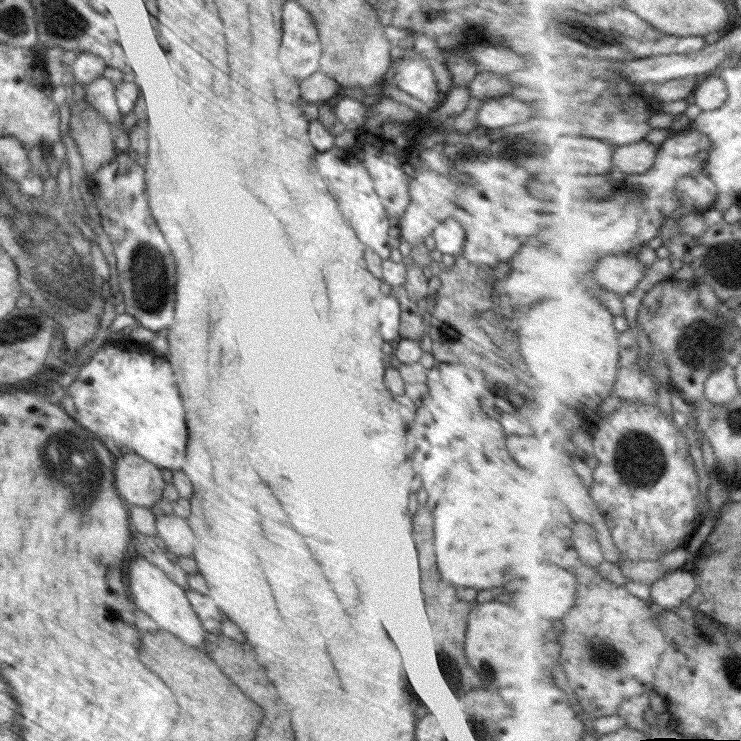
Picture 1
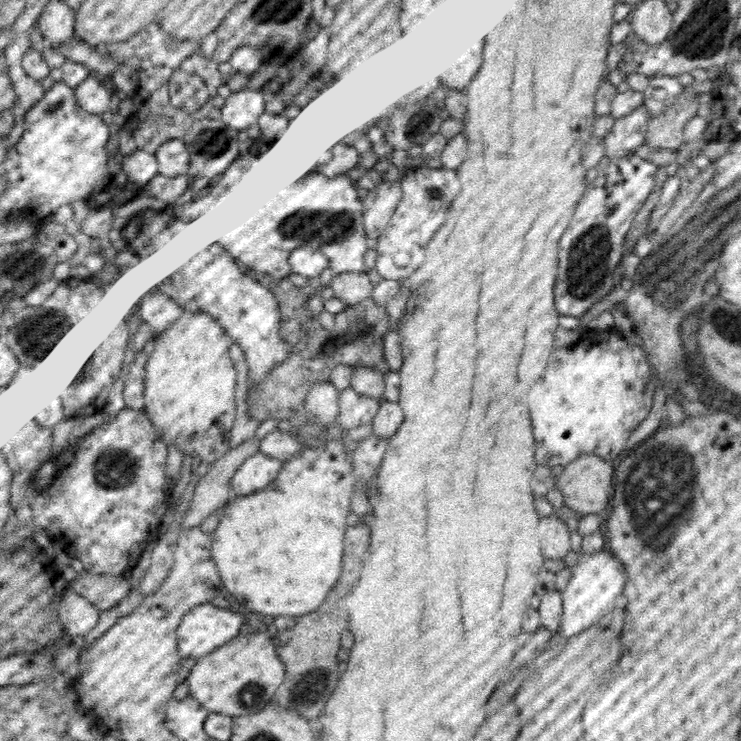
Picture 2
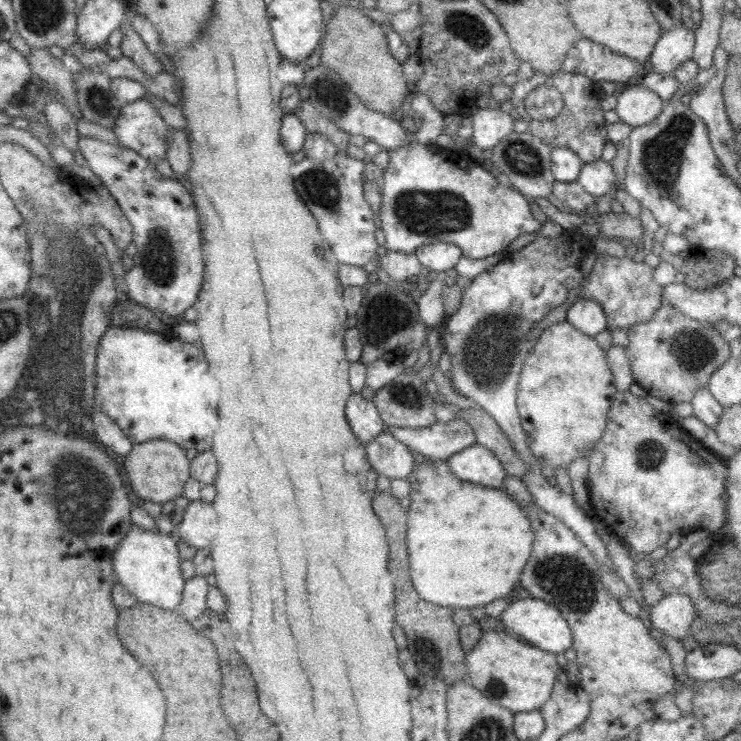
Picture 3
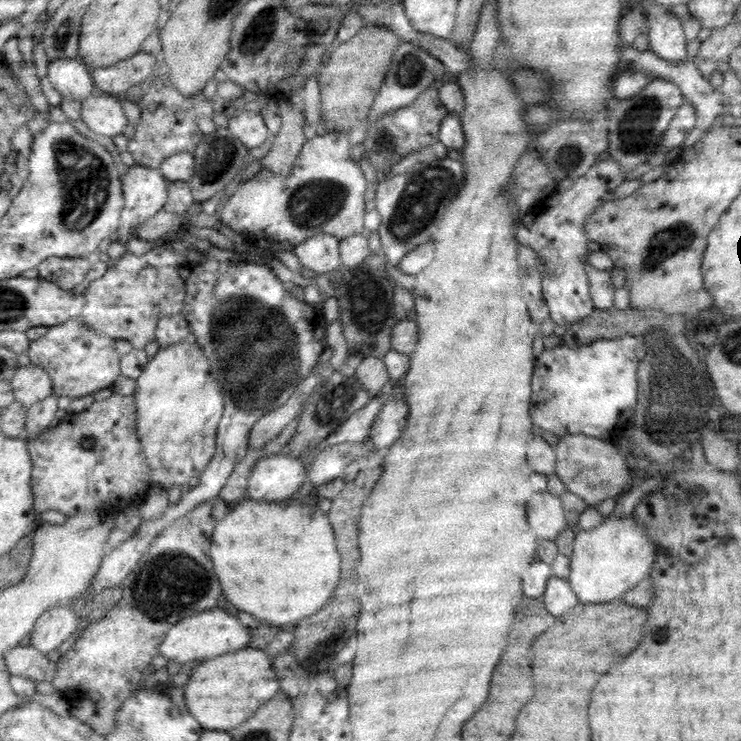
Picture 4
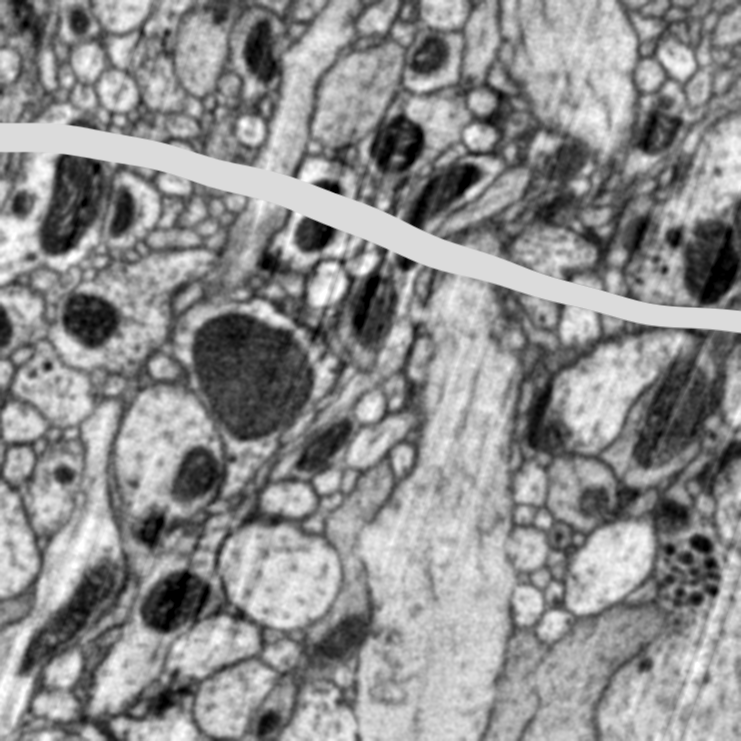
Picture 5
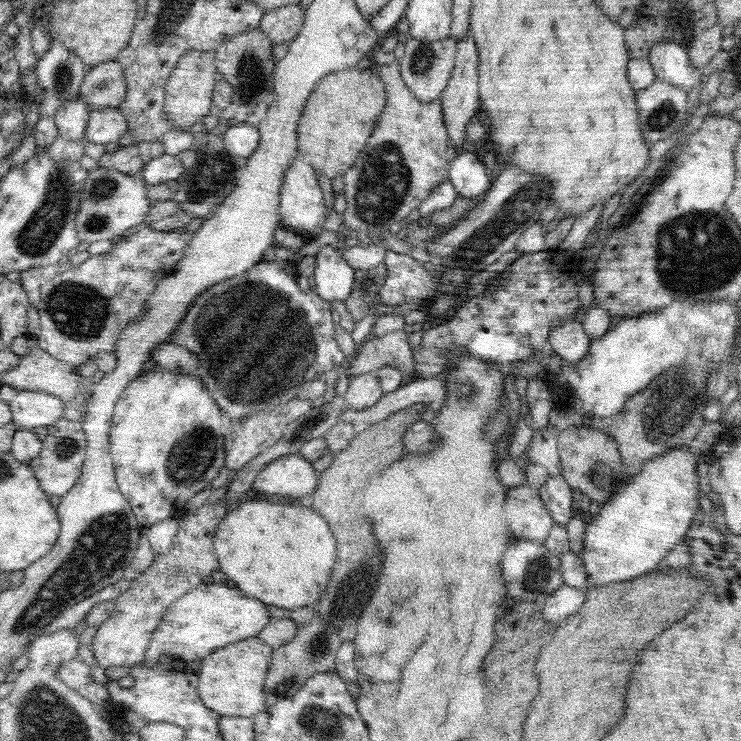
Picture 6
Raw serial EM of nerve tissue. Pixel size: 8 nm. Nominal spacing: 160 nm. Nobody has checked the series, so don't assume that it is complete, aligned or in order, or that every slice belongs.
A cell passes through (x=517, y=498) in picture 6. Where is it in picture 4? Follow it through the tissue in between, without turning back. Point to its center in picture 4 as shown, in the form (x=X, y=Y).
(x=545, y=514)

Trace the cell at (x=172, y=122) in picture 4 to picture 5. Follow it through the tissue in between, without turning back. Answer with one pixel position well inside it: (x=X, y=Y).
(x=153, y=130)

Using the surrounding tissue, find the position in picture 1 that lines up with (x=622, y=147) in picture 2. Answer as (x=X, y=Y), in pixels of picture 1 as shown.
(x=123, y=144)

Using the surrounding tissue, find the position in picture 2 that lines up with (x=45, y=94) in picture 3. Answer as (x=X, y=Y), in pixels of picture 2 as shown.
(x=709, y=109)

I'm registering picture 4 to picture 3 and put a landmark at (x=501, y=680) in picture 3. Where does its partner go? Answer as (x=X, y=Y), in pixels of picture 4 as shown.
(x=241, y=696)

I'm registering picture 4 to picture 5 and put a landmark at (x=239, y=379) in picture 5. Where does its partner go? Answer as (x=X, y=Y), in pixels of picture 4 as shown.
(x=243, y=354)

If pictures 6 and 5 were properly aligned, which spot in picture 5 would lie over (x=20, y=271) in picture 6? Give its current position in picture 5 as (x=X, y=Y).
(x=39, y=277)

